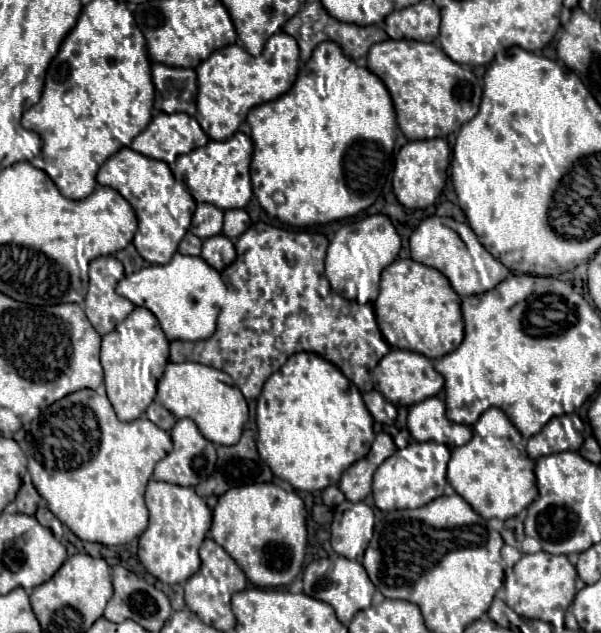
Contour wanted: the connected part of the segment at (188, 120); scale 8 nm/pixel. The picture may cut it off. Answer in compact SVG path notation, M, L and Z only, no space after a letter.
M157 114L149 126L133 140L131 148L143 156L155 158L155 160L163 160L167 164L173 164L177 156L181 154L189 154L193 148L201 148L209 142L207 134L201 130L201 126L197 124L197 120L189 114Z

